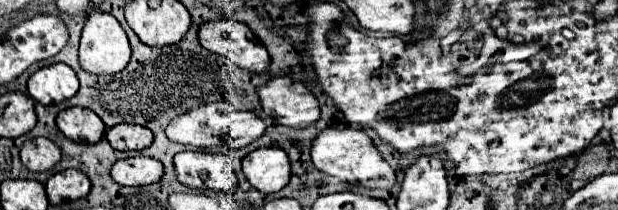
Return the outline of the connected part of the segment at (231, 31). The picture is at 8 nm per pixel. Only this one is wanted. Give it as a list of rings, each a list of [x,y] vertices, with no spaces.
[[[220,19],[208,21],[198,31],[200,45],[216,55],[228,57],[240,69],[264,73],[270,67],[270,55],[246,23]]]

